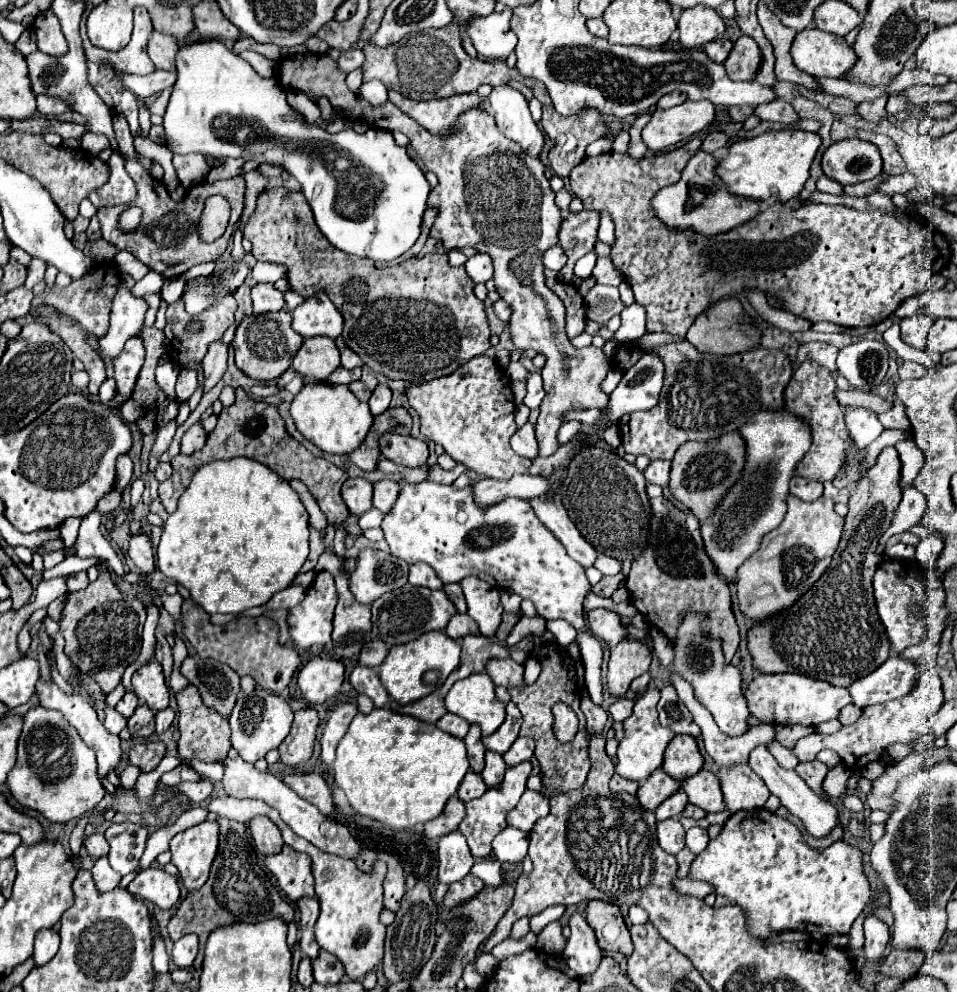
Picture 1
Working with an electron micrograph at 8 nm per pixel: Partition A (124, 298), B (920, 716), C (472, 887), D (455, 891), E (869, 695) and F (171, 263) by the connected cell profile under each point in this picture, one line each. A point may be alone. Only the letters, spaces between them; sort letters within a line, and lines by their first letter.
A
B
C D
E
F

